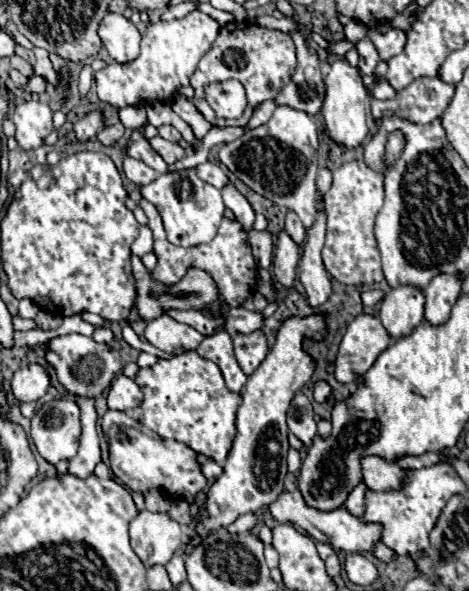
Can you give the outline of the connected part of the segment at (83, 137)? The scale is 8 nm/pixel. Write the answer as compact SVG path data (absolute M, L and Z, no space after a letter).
M90 112L88 116L84 116L82 120L78 120L74 124L74 134L78 142L88 142L90 138L94 138L102 128L102 114L100 112Z

